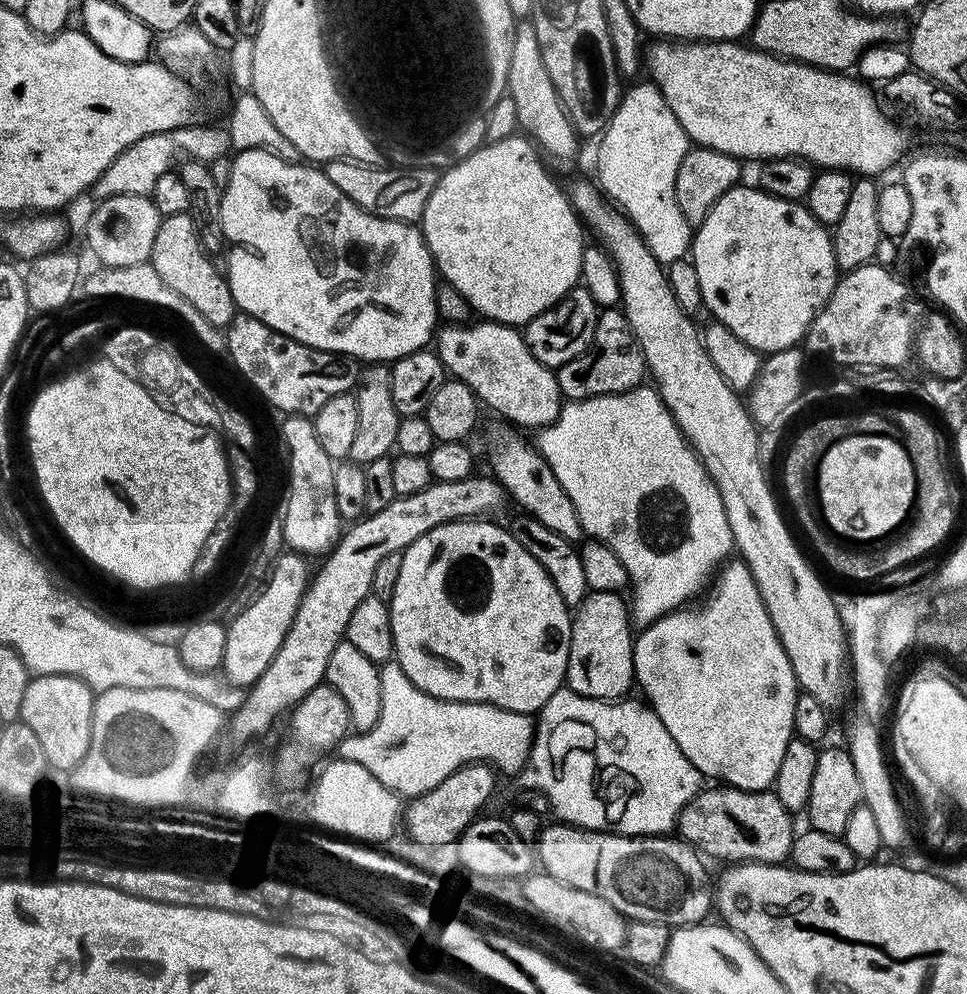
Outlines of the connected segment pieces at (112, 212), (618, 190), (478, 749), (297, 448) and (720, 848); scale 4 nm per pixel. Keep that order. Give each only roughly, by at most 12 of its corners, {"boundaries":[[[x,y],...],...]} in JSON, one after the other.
{"boundaries":[[[151,198],[101,200],[88,248],[106,268],[149,263],[162,219]],[[651,80],[599,139],[601,191],[661,265],[693,225],[674,183],[690,141]],[[395,662],[338,756],[420,796],[466,764],[516,774],[529,713],[436,700]],[[288,414],[292,500],[282,540],[320,558],[342,535],[336,468],[309,417]],[[705,787],[678,832],[705,857],[784,864],[775,791]]]}

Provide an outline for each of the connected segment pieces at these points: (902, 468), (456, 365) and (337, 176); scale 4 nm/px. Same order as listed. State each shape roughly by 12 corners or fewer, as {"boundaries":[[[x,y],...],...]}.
{"boundaries":[[[892,436],[826,453],[824,509],[850,538],[889,537],[916,503]],[[441,327],[434,351],[517,429],[562,407],[556,372],[515,327]],[[329,160],[323,172],[362,210],[416,222],[435,168]]]}

